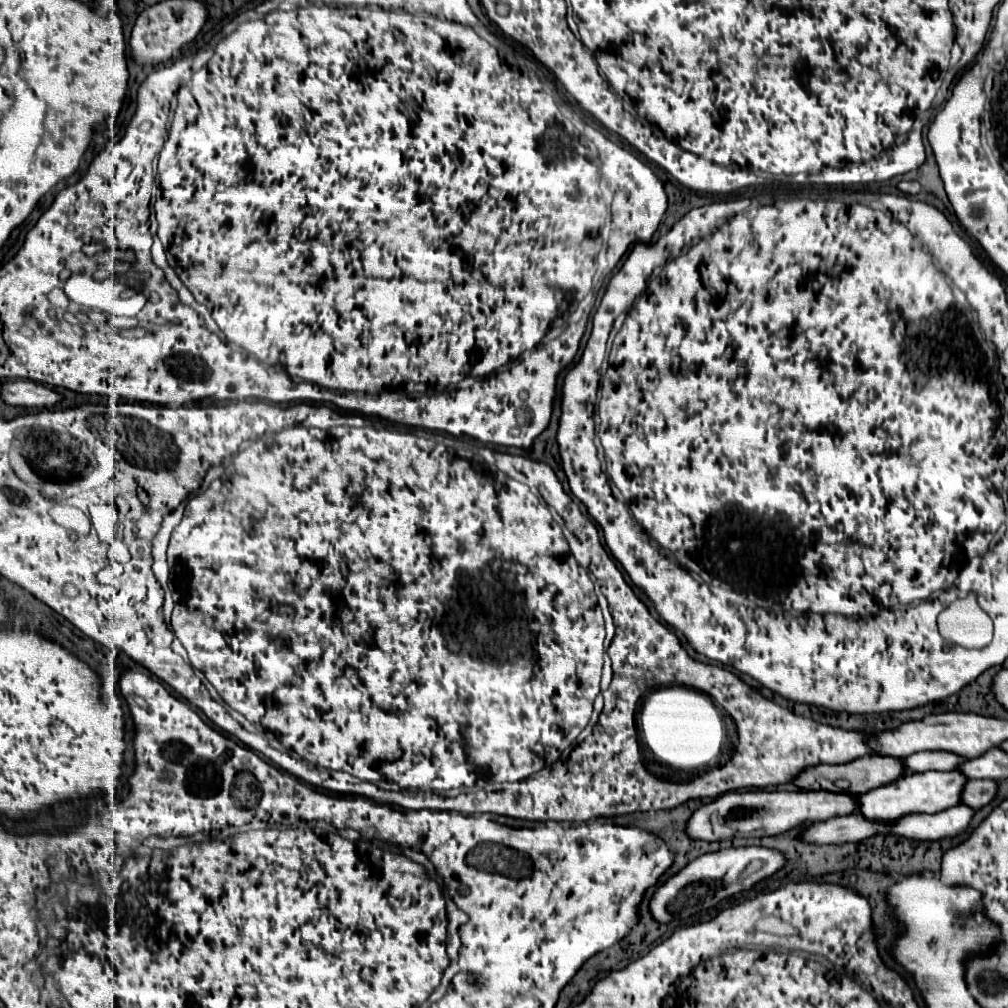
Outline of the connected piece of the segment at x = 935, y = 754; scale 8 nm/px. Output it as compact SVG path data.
M919 751L905 759L905 767L909 773L949 771L949 769L957 769L957 765L965 761L967 761L965 757L959 757L949 751Z

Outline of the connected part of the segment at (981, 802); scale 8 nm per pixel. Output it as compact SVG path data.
M973 779L965 785L965 793L961 795L961 803L973 805L973 809L981 809L991 803L997 795L997 783L991 779Z

